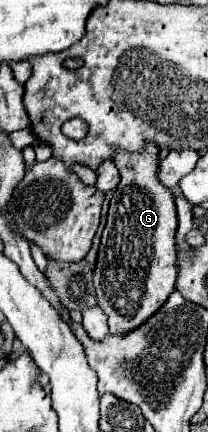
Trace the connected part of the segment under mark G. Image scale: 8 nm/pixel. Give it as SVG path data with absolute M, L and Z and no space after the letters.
M147 145L143 153L119 151L115 155L121 183L111 197L93 273L97 303L109 317L111 333L123 333L147 321L175 287L177 213L173 193L157 179L157 153L157 145Z

